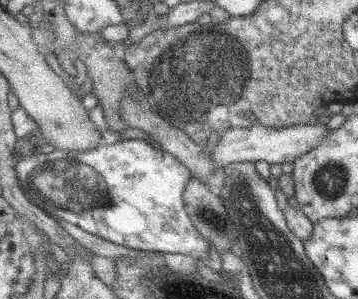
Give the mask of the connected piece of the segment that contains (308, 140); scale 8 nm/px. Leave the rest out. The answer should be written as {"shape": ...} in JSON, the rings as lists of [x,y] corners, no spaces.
{"shape":[[[254,121],[250,128],[236,127],[227,130],[209,155],[216,161],[216,164],[224,168],[232,163],[258,162],[258,160],[265,160],[269,164],[295,163],[302,158],[302,155],[318,148],[323,140],[329,137],[330,131],[324,123],[316,121],[282,128],[267,127],[261,122]]]}

